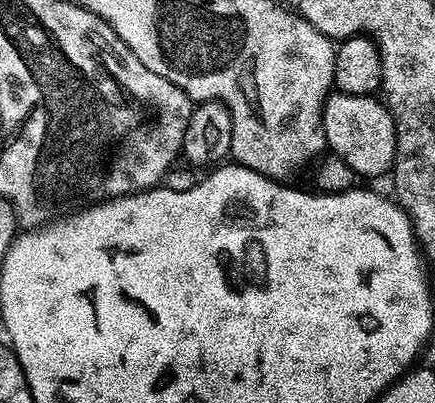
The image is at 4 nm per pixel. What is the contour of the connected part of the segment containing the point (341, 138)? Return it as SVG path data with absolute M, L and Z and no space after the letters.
M333 92L324 102L324 140L327 148L356 172L357 178L391 174L396 163L396 124L383 100L375 96Z

